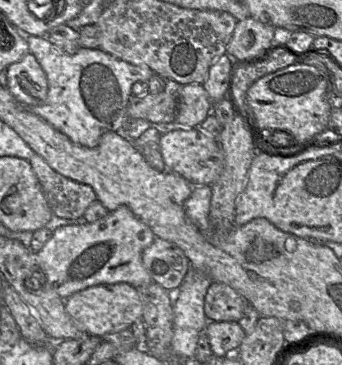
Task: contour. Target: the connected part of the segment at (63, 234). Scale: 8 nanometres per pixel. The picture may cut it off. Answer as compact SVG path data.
M126 206L93 223L66 225L52 232L36 258L53 290L63 299L100 284L128 283L144 287L152 282L142 263L142 252L156 238L151 228Z

